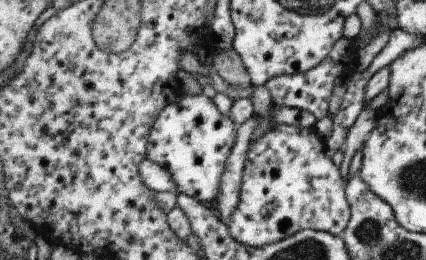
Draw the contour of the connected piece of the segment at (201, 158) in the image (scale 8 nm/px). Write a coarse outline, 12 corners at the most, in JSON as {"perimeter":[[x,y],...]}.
{"perimeter":[[184,95],[152,124],[147,159],[178,194],[216,204],[237,128]]}

